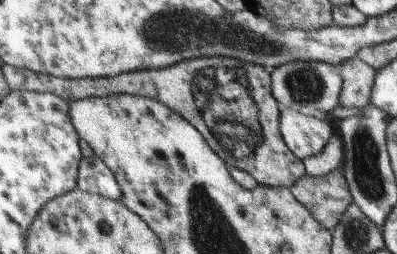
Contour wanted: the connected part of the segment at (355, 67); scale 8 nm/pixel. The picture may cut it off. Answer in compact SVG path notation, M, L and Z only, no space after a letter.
M358 56L340 64L339 69L344 78L340 105L356 109L368 107L373 88L376 86L378 71Z

